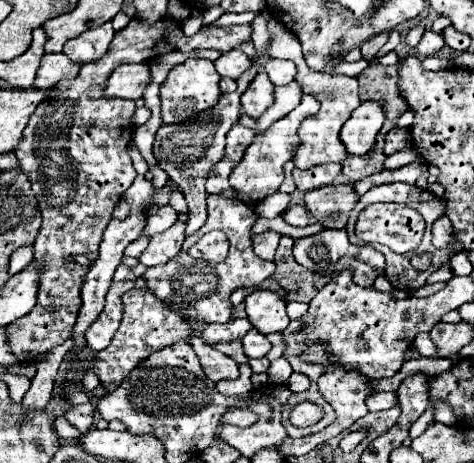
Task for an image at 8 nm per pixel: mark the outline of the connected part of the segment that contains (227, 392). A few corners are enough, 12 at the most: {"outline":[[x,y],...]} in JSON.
{"outline":[[241,364],[237,380],[217,382],[223,396],[243,396],[253,390],[253,370]]}

